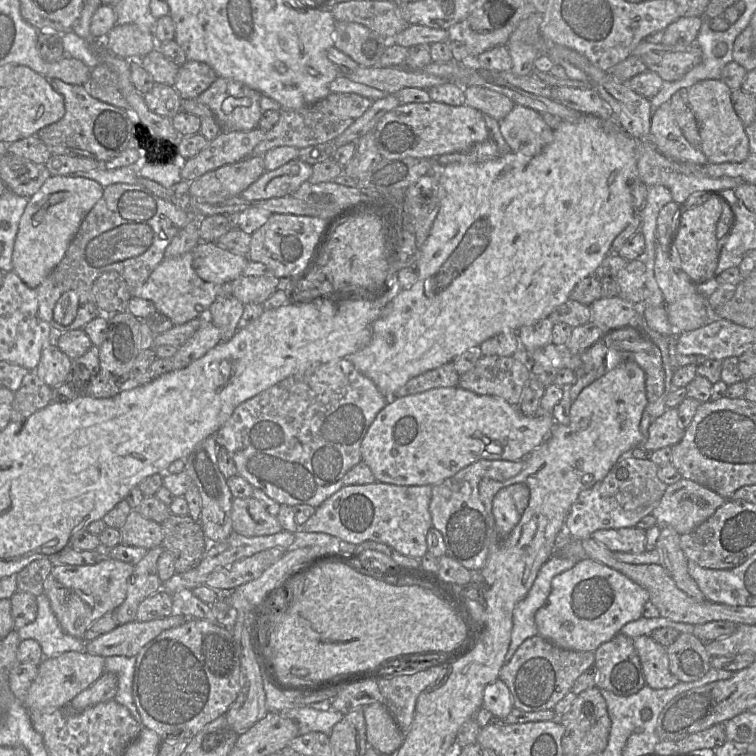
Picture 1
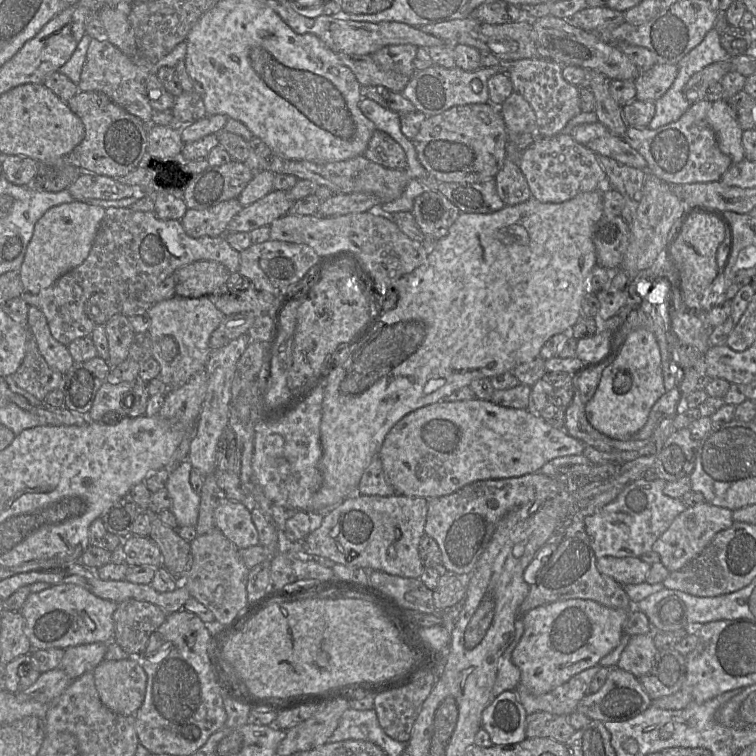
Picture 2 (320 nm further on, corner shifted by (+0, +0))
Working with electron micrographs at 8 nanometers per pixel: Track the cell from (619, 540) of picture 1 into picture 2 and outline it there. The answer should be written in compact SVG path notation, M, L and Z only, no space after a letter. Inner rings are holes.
M603 556L597 559L597 568L621 585L627 585L645 582L651 565L640 557Z

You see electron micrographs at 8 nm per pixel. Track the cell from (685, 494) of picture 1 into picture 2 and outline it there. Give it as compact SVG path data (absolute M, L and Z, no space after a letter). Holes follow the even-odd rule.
M707 501L687 507L669 528L654 542L652 550L660 555L662 564L670 571L676 571L698 556L720 531L734 523L733 511L715 506Z

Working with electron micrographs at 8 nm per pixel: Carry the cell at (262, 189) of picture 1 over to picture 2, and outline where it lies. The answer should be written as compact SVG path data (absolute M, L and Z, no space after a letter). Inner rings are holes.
M272 190L263 198L243 207L229 222L226 233L250 233L262 226L270 226L274 220L288 214L293 203L287 191Z

